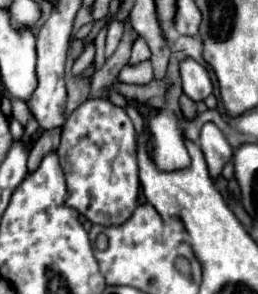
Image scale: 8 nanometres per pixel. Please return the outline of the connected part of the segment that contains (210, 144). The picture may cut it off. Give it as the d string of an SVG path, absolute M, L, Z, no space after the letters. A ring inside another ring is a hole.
M206 123L202 127L202 133L200 133L200 149L206 157L210 175L216 179L220 175L222 167L232 157L232 145L228 143L224 133L214 123Z

